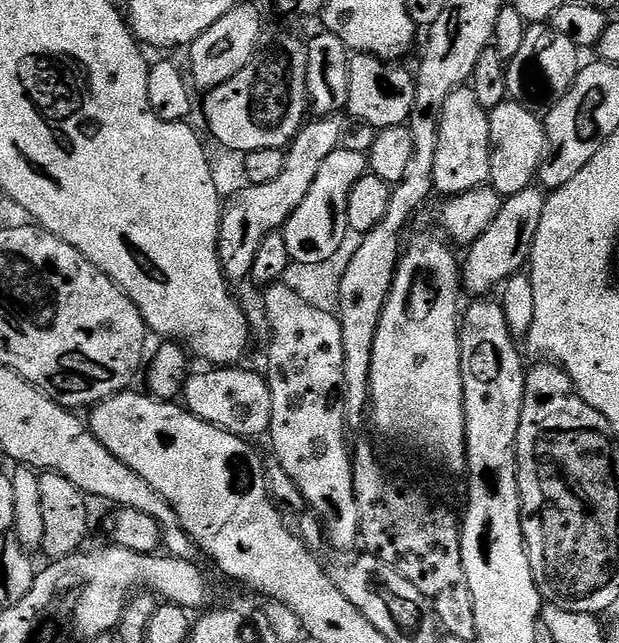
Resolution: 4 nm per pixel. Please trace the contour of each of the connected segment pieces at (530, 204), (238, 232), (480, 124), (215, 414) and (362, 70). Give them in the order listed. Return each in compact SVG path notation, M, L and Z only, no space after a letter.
M531 186L507 197L490 228L467 249L468 257L462 260L462 284L473 292L473 297L487 297L491 288L499 289L504 281L523 269L520 268L523 264L525 267L529 263L545 199L545 189L540 186Z
M316 118L305 123L300 133L288 145L284 158L284 169L282 174L278 174L278 178L274 178L274 182L248 184L241 192L234 193L229 200L227 197L226 207L220 217L218 242L220 243L220 265L225 278L230 282L247 281L251 277L258 246L262 246L262 242L270 233L280 232L284 223L294 214L294 210L298 210L298 206L302 206L302 198L306 198L306 194L310 194L310 186L314 186L314 178L318 178L318 170L322 170L322 162L326 162L326 158L330 158L330 154L334 154L337 148L341 147L340 135L343 134L344 128L339 124L340 122L336 118Z
M462 87L454 94L450 94L450 98L446 98L446 106L442 110L440 129L438 130L438 154L434 154L434 178L432 179L433 189L437 193L441 192L444 198L474 191L489 183L491 158L489 113L489 109L482 107L478 98L474 98L471 87Z
M218 366L208 373L193 373L185 380L182 400L189 412L247 440L264 436L273 417L273 402L267 379L260 373L244 370L242 366Z
M356 54L348 61L350 66L350 98L347 115L369 124L372 130L398 128L407 125L408 116L414 106L416 77L396 62L379 60L376 56Z

